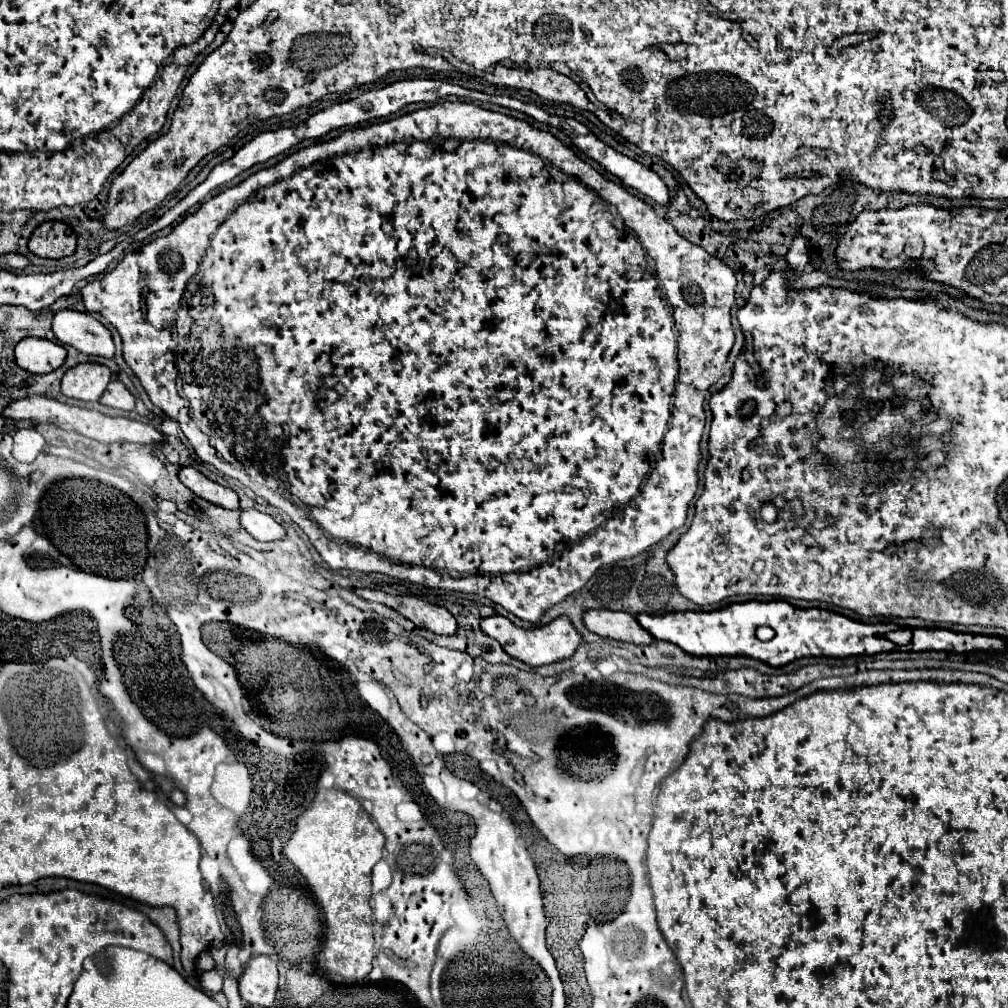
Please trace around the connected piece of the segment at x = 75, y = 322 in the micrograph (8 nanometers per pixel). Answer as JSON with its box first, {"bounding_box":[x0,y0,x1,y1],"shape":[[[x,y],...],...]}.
{"bounding_box":[52,310,114,358],"shape":[[[60,310],[60,312],[56,312],[56,316],[52,320],[52,330],[54,330],[58,342],[64,344],[64,346],[74,346],[76,350],[80,350],[84,354],[92,354],[92,356],[114,358],[114,342],[112,342],[110,330],[102,322],[98,322],[94,316],[90,316],[86,312],[76,312],[76,310]]]}

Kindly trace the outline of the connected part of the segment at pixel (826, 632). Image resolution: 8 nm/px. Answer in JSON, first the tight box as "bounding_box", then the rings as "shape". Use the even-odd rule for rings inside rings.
{"bounding_box":[638,600,904,666],"shape":[[[784,600],[774,602],[742,602],[730,604],[714,612],[688,612],[688,614],[666,614],[666,616],[646,616],[640,614],[638,622],[658,640],[666,640],[682,648],[692,656],[748,656],[762,660],[770,666],[786,666],[792,660],[804,656],[826,656],[826,658],[846,658],[846,656],[872,656],[890,650],[904,650],[896,642],[888,640],[888,634],[898,630],[896,624],[864,624],[850,620],[842,614],[820,608],[794,608]],[[770,626],[776,636],[768,642],[756,638],[756,628]]]}

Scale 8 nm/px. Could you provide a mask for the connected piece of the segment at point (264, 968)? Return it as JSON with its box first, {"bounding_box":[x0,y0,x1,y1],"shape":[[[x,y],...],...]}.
{"bounding_box":[240,956,278,1006],"shape":[[[252,956],[240,978],[240,996],[250,1006],[272,1006],[278,990],[278,968],[270,956]]]}

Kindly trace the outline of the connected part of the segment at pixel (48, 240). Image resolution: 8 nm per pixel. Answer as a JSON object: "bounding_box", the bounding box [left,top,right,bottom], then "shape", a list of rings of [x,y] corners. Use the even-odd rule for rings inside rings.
{"bounding_box":[28,220,76,258],"shape":[[[48,220],[34,230],[28,248],[42,258],[64,258],[76,250],[76,232],[66,222]]]}

